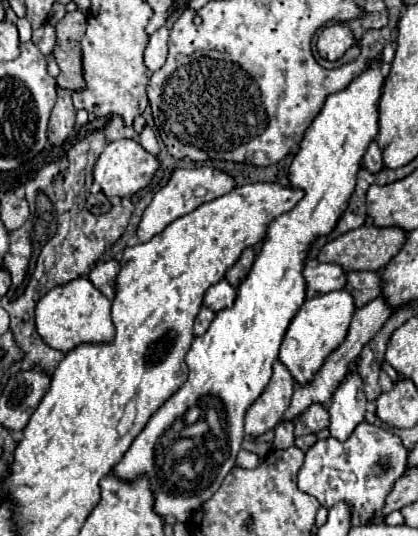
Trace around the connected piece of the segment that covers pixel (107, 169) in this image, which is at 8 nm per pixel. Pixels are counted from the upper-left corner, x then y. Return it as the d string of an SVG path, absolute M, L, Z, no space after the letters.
M115 140L111 144L105 146L105 150L101 152L95 170L93 170L93 178L95 182L101 186L103 194L107 198L111 196L133 196L135 192L139 192L141 188L145 188L155 170L159 168L159 162L155 156L151 156L147 150L143 150L135 140Z

